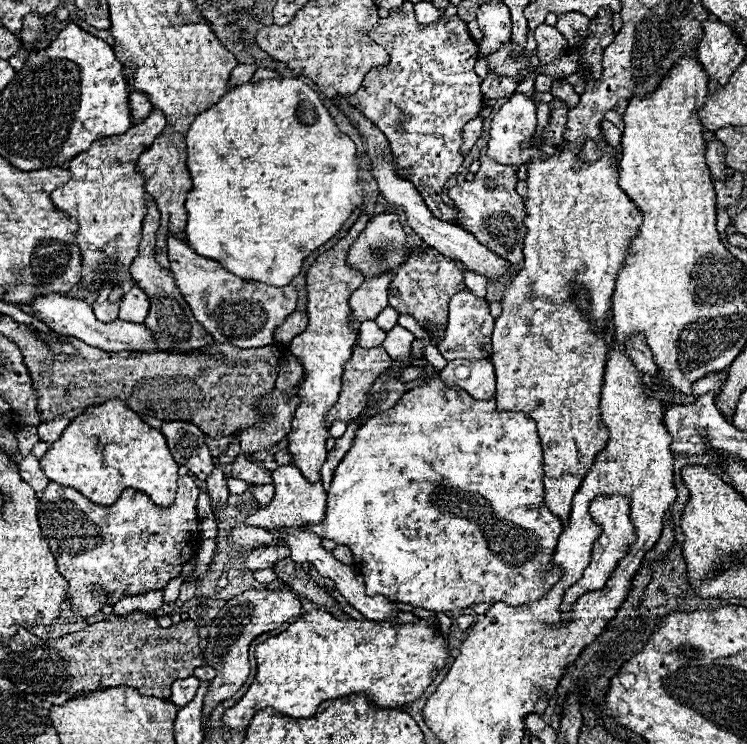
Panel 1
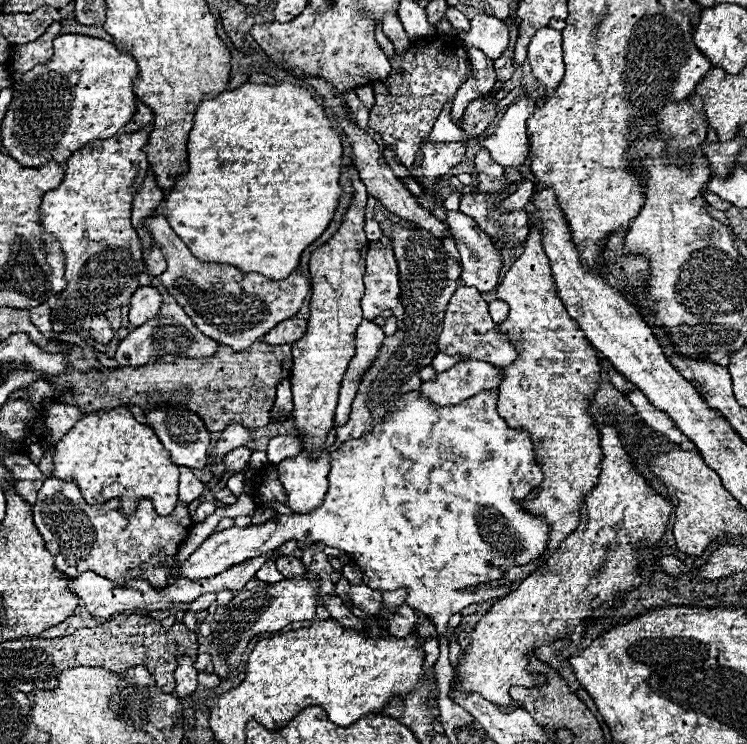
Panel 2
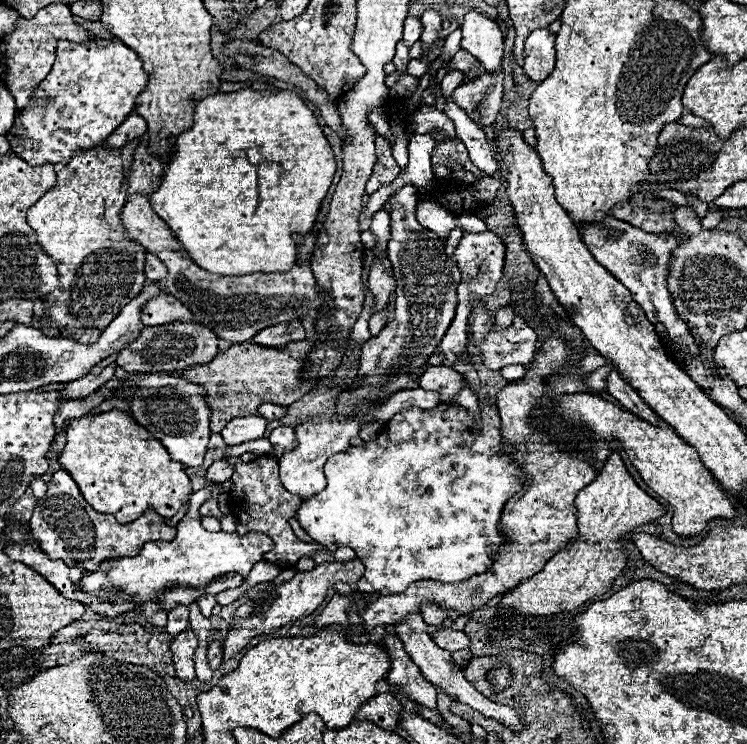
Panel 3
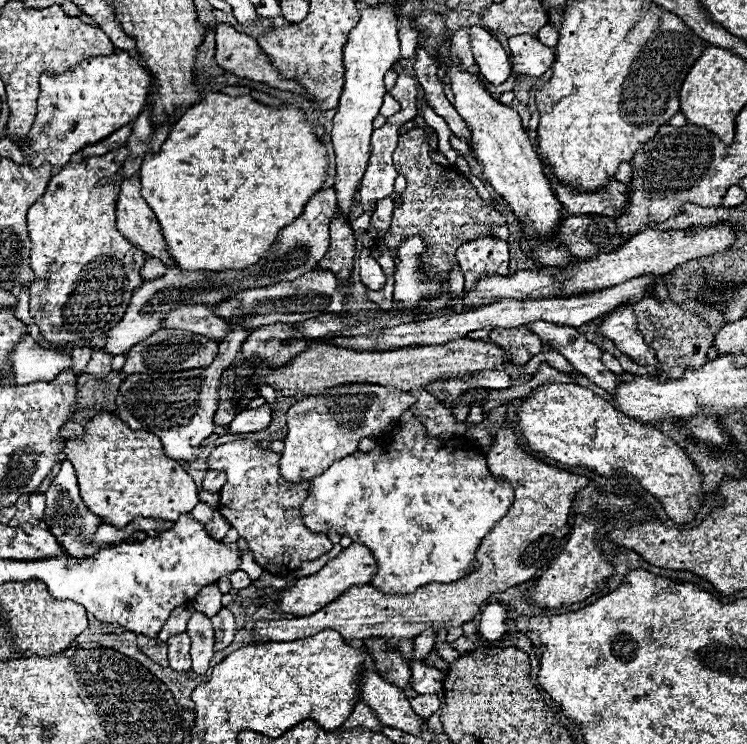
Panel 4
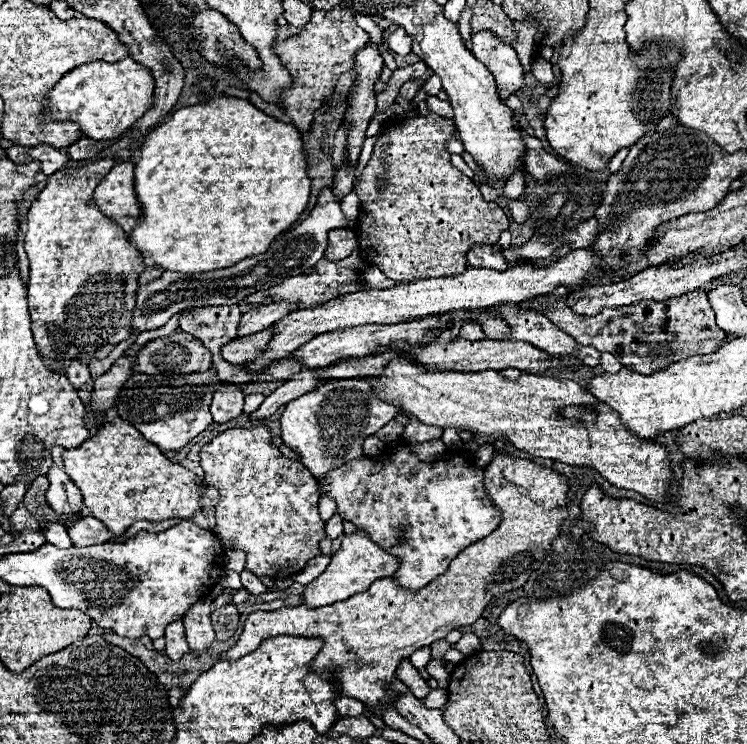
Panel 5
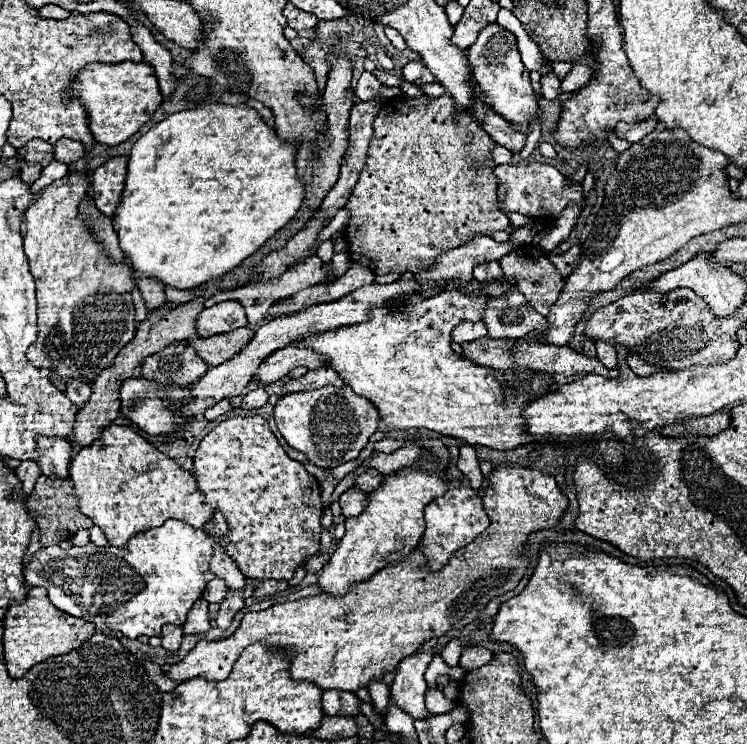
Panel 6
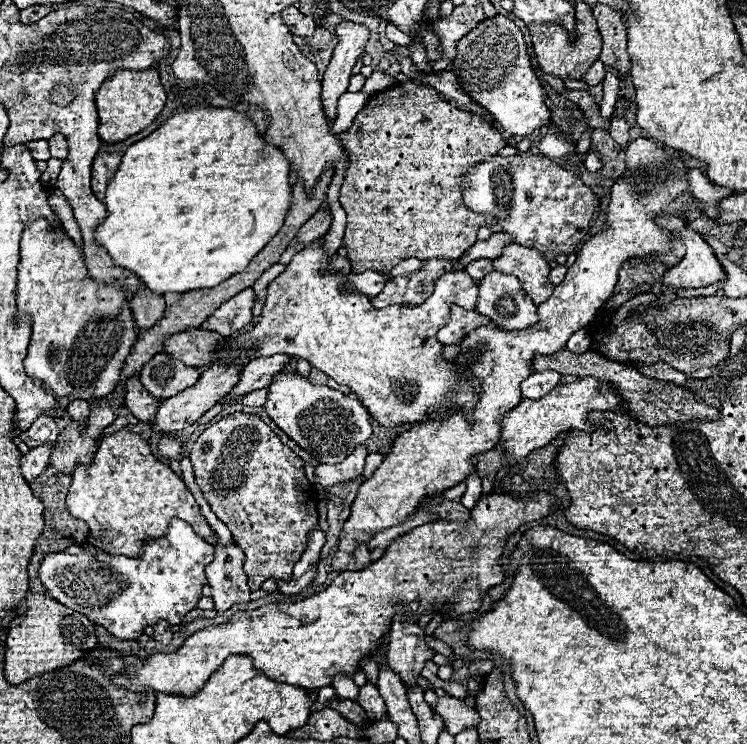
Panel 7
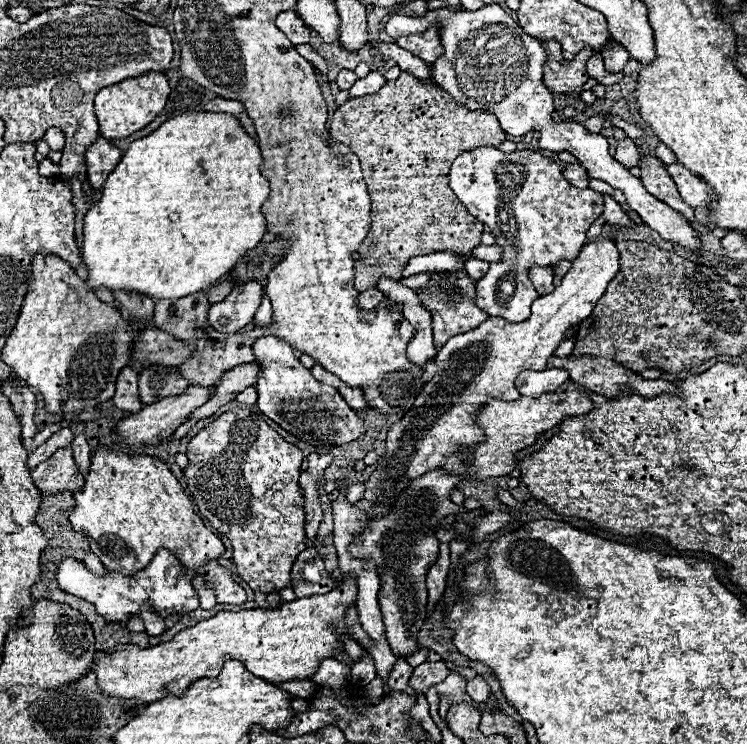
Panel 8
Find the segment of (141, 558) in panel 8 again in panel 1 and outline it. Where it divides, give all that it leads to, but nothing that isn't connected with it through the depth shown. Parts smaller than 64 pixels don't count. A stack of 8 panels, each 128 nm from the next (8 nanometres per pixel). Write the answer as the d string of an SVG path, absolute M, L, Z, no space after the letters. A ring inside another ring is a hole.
M122 400L88 408L76 416L62 436L50 444L40 466L50 482L76 488L102 506L114 504L124 488L136 488L164 508L176 498L178 464L166 446L166 438L160 430L142 422Z

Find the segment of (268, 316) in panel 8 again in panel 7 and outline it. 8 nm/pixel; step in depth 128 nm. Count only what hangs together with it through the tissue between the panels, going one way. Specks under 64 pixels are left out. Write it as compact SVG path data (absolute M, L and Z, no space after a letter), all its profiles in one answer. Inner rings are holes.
M274 264L270 270L266 270L266 272L256 280L256 284L254 284L252 288L254 288L254 292L256 292L256 298L258 298L258 300L262 300L262 302L266 300L266 288L268 288L268 284L278 276L278 272L280 272L282 268L284 268L282 264Z

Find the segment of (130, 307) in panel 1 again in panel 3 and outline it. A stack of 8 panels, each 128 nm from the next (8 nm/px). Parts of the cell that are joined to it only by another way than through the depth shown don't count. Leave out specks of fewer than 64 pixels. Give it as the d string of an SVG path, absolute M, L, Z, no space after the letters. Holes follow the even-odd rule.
M158 296L146 304L146 310L142 310L142 322L146 326L162 326L172 320L194 322L194 314L174 296Z

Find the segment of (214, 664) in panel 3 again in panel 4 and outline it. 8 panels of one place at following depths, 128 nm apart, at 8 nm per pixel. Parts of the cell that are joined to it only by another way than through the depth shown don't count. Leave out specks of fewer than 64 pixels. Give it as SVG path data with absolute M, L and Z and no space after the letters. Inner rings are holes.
M224 606L216 616L212 616L214 632L216 632L216 650L224 650L226 646L232 644L234 634L236 634L236 616Z

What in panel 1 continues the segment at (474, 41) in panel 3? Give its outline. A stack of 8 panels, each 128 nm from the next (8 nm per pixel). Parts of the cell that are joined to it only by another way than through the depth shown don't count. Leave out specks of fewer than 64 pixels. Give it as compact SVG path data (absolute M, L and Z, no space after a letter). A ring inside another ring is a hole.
M502 2L482 4L476 12L478 26L482 30L482 42L478 42L478 50L482 56L494 54L510 40L510 16L508 8Z

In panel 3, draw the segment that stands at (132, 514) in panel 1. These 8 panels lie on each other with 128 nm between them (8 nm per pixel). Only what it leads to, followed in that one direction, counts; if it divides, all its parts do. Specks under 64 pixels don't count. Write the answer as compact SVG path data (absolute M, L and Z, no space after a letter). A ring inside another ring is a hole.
M66 470L54 472L52 480L48 482L46 500L42 500L42 506L36 504L32 512L30 528L32 536L42 544L42 548L46 548L46 552L50 552L50 556L66 560L66 564L88 572L98 568L102 560L114 556L136 556L142 550L142 544L150 540L172 540L176 532L176 528L166 526L164 518L156 512L146 512L126 526L118 524L110 514L94 512Z

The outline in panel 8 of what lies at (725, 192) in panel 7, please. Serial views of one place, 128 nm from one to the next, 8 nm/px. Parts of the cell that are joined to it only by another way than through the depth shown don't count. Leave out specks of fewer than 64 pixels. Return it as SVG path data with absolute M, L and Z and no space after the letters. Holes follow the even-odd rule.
M670 164L666 168L668 168L668 174L672 176L672 180L676 182L682 200L688 206L692 206L692 208L708 206L708 186L696 174L692 174L690 170L686 170L680 164Z

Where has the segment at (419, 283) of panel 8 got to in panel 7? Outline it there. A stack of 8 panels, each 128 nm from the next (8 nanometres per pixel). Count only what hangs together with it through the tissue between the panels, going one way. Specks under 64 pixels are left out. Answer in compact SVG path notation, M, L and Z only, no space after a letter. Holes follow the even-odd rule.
M494 232L490 236L490 240L486 240L486 242L478 240L468 252L464 252L464 256L458 258L458 262L456 262L456 268L466 266L468 262L472 262L476 258L494 258L498 252L502 252L504 244L508 244L508 242L512 242L508 236L502 236L502 232Z

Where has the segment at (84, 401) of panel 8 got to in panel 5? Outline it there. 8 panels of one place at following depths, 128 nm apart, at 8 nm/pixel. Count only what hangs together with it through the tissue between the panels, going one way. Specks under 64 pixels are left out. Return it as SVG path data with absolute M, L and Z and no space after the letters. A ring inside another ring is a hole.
M112 158L98 160L80 168L64 168L48 176L48 184L32 202L26 224L26 254L30 260L30 280L28 280L28 304L32 316L32 334L36 350L48 360L82 360L90 364L94 360L104 360L110 350L100 350L104 346L118 346L130 336L130 324L134 318L138 276L144 272L146 264L140 252L126 240L126 232L106 218L94 204L94 188L102 182L106 172L116 162Z

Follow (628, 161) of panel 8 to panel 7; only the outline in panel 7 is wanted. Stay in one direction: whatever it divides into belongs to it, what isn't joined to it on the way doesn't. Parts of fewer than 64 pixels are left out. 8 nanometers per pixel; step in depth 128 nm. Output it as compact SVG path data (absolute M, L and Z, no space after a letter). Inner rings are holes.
M614 118L612 120L612 128L610 128L610 134L612 134L612 138L616 140L616 144L620 144L620 146L626 146L628 142L630 142L630 128L628 128L628 124L626 124L626 120L624 118Z

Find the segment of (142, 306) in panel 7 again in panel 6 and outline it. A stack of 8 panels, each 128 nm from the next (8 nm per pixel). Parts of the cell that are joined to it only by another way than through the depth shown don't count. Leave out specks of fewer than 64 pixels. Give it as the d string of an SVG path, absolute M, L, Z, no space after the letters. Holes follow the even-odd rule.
M142 278L138 280L138 290L144 298L144 306L148 312L160 308L160 304L164 304L164 286L160 280L150 280L150 278Z

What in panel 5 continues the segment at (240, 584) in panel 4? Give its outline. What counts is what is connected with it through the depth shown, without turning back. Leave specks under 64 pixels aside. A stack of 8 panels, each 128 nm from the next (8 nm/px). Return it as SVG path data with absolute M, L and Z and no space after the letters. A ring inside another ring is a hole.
M242 570L240 572L240 578L242 578L242 586L252 594L252 596L260 596L260 594L266 594L270 588L266 584L260 582L260 578L248 570Z

